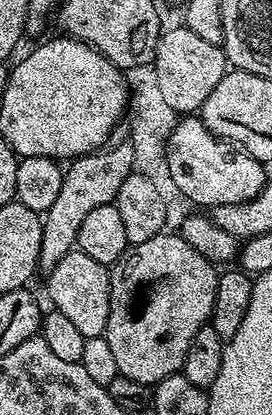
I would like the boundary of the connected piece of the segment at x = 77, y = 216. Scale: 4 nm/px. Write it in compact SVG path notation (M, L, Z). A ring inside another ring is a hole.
M128 142L114 144L97 148L96 151L88 152L85 156L78 156L63 169L64 177L62 186L59 187L58 198L51 203L49 209L42 213L44 225L42 226L42 250L38 265L41 273L52 272L54 266L58 266L58 262L76 248L78 229L90 214L90 210L113 203L122 182L126 182L126 178L133 172L134 150L132 145Z

